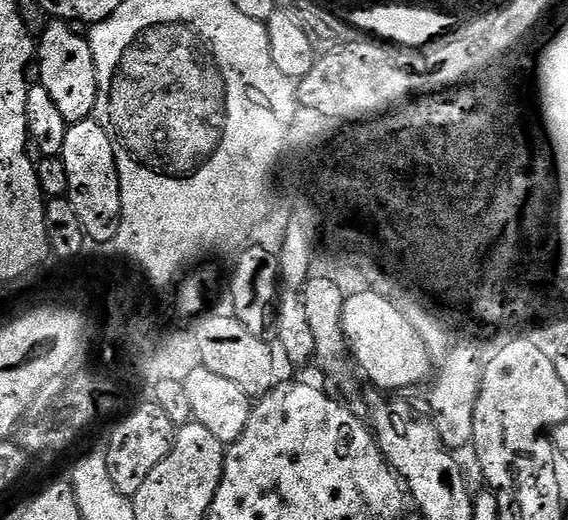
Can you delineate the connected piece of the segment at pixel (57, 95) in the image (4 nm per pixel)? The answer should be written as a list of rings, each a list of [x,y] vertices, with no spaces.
[[[55,18],[43,29],[37,40],[37,80],[45,86],[45,90],[49,90],[57,110],[61,110],[61,118],[65,118],[68,124],[75,124],[78,120],[88,119],[94,113],[97,100],[97,70],[87,36],[78,36],[71,28],[74,27],[70,23]]]

